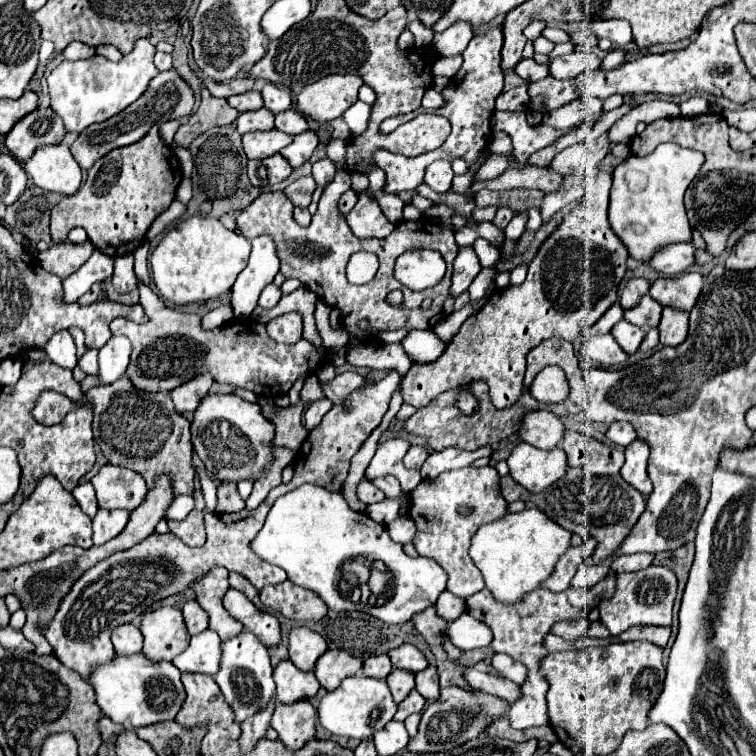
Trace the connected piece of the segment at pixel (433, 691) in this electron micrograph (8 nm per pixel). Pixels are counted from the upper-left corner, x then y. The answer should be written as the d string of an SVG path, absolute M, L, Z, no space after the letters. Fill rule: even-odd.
M429 665L427 669L415 675L415 689L427 699L435 701L439 697L439 681L437 681L437 667Z

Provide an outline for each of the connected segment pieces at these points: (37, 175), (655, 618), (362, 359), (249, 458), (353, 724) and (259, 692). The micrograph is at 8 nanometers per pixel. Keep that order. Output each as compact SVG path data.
M45 145L23 165L33 183L43 191L73 195L81 185L81 169L67 145Z
M651 565L649 569L637 573L621 573L617 579L617 591L611 599L599 605L601 623L611 635L619 635L635 625L671 625L671 611L677 591L677 577L671 569L661 565Z
M361 343L359 347L351 347L347 353L347 361L355 367L369 369L389 369L397 371L401 377L409 371L411 363L401 345L375 345Z
M235 393L205 395L201 405L195 409L195 419L191 421L193 449L215 481L239 483L249 477L261 477L261 469L273 451L271 439L273 425L269 425L269 421L261 415L261 407L241 399Z
M353 675L341 681L341 685L327 693L317 705L319 725L333 735L343 735L351 739L369 739L375 731L381 731L395 715L397 705L389 693L385 681L369 679L365 675Z
M241 631L237 637L231 637L221 643L221 665L219 671L213 675L217 677L217 685L221 693L225 695L225 701L231 705L235 711L237 723L241 723L245 717L251 717L269 697L275 695L275 685L273 685L273 667L269 663L269 653L267 647L261 645L261 641L251 633L251 631Z

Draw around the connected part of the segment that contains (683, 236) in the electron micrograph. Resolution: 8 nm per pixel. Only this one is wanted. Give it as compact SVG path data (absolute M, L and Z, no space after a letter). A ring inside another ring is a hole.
M661 143L651 155L645 157L631 155L629 159L625 159L621 165L615 167L611 199L609 199L609 223L615 235L627 247L631 257L643 259L647 263L649 255L653 255L657 247L691 241L691 225L685 215L683 193L689 187L689 183L695 179L703 161L705 157L699 151L679 147L677 143ZM629 169L647 175L647 187L643 191L633 193L629 189L625 179L625 173Z

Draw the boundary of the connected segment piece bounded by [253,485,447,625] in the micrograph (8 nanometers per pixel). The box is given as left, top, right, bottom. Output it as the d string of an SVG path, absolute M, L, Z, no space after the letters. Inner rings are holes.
M301 485L287 495L279 497L271 507L267 521L253 541L253 551L263 559L287 573L287 581L315 591L333 611L367 611L387 625L399 625L411 621L415 613L435 605L437 597L445 591L445 571L427 557L409 557L399 543L393 543L387 529L365 513L349 509L341 493L321 489L317 485ZM365 555L369 559L381 559L393 573L393 597L381 607L353 603L345 599L337 585L341 577L341 565L353 557Z

